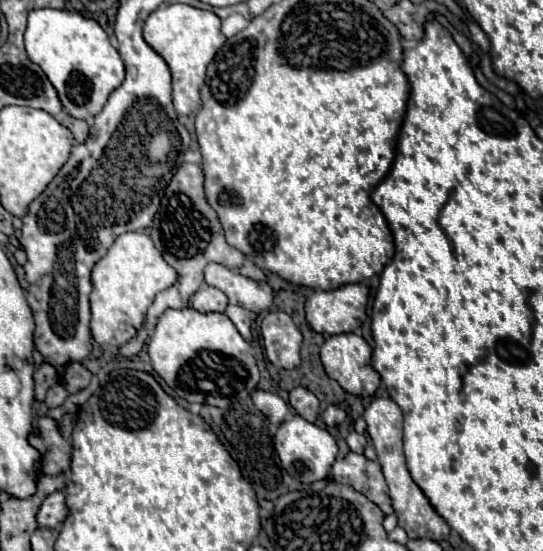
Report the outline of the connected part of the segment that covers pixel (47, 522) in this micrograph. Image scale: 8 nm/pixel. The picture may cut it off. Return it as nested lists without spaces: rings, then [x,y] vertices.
[[[56,491],[52,495],[48,495],[38,511],[38,523],[40,527],[50,527],[50,529],[58,529],[64,519],[68,517],[68,505],[66,505],[66,497],[62,491]]]

